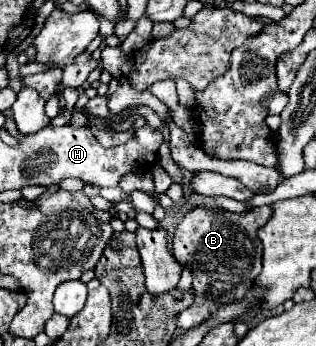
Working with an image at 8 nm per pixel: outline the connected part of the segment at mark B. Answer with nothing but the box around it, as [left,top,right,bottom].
[174,206,270,330]

